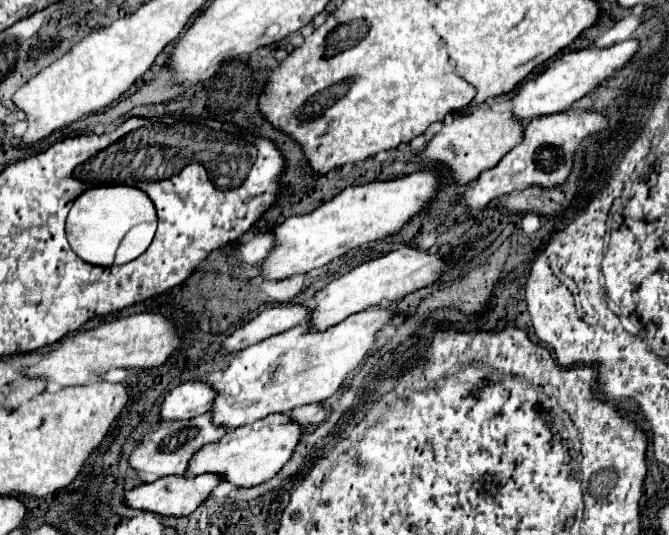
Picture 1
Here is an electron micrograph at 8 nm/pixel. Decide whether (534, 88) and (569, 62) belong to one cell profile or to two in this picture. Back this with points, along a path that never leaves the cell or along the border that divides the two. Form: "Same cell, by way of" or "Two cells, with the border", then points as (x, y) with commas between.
Same cell, by way of (552, 79)

